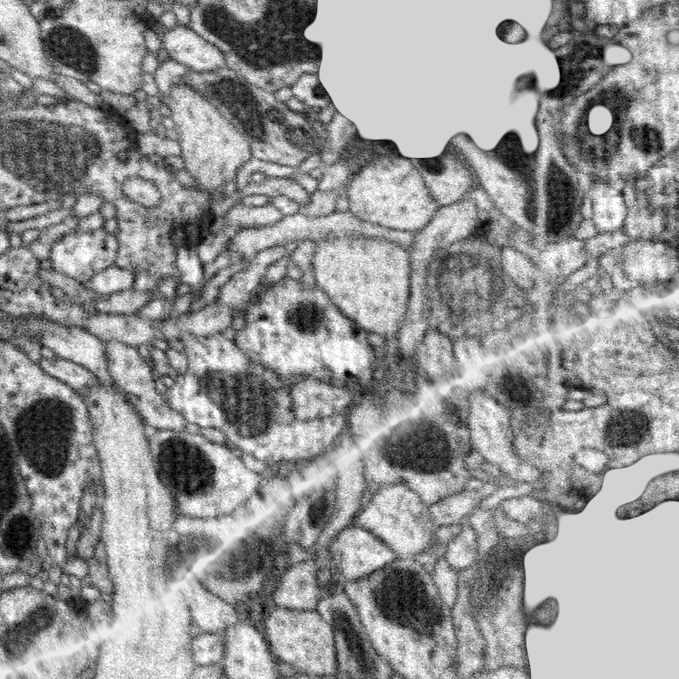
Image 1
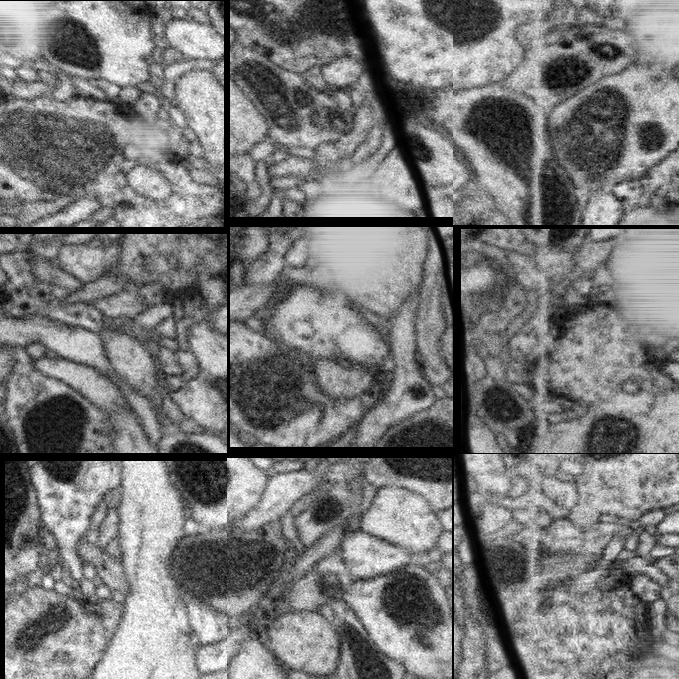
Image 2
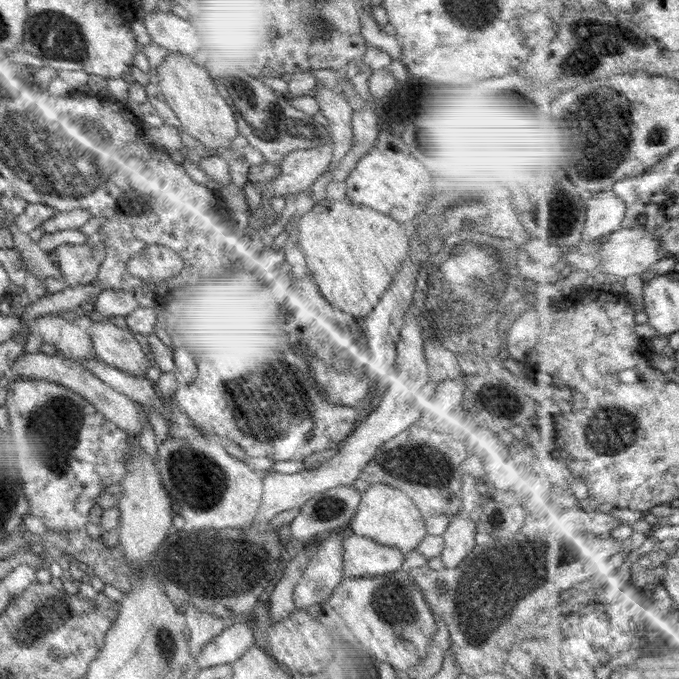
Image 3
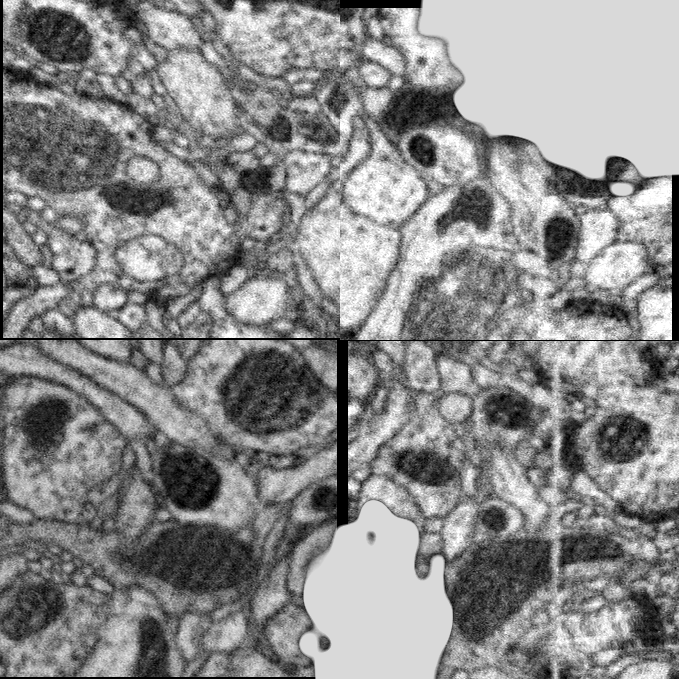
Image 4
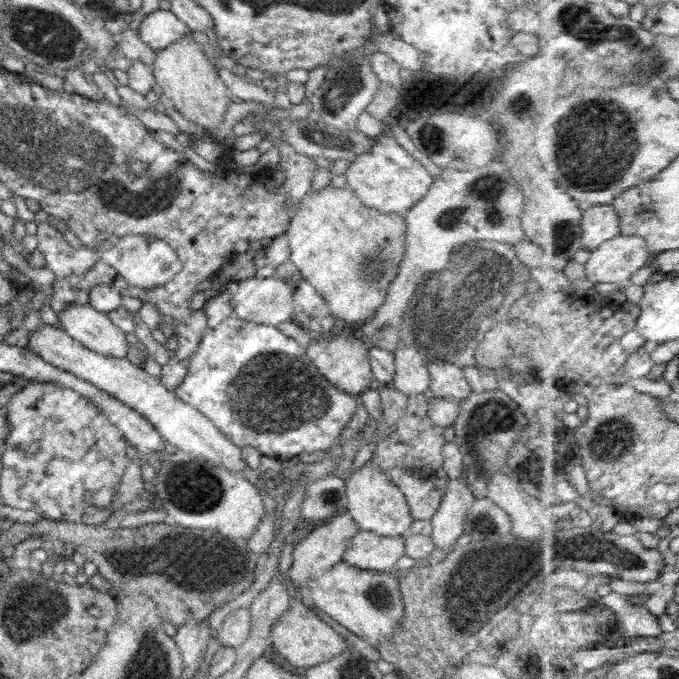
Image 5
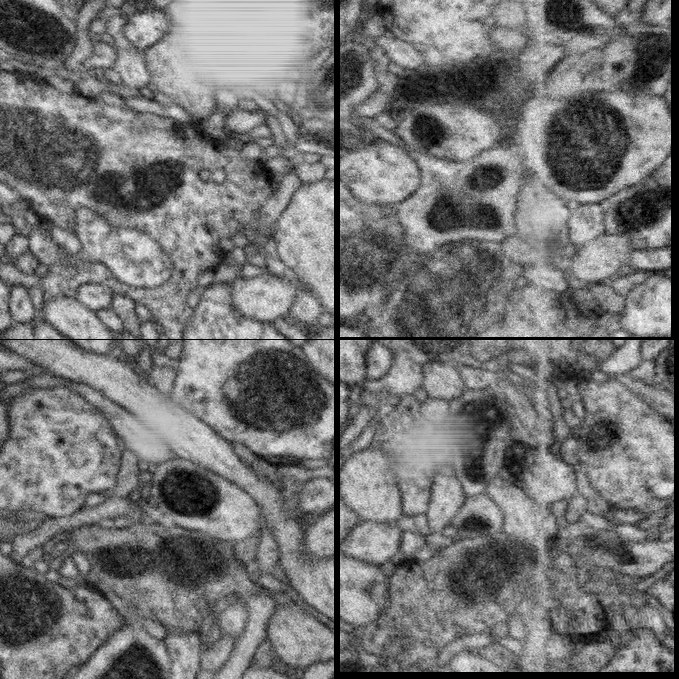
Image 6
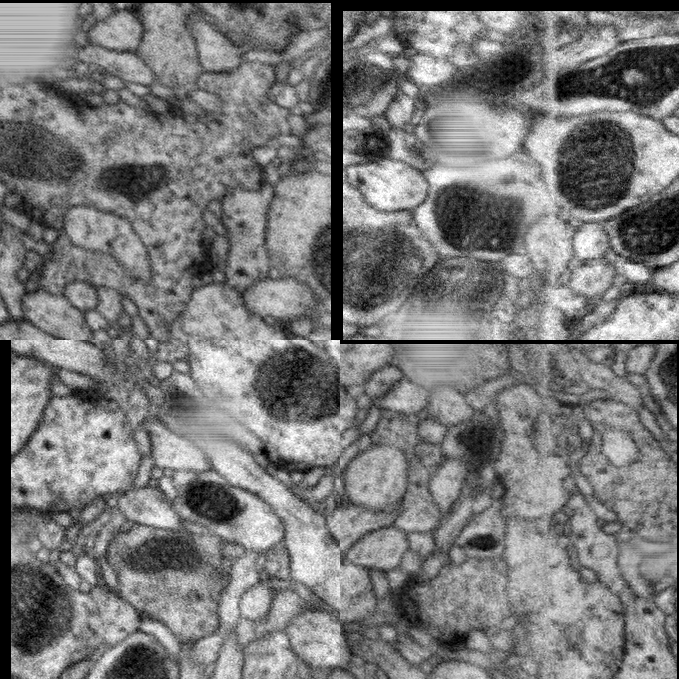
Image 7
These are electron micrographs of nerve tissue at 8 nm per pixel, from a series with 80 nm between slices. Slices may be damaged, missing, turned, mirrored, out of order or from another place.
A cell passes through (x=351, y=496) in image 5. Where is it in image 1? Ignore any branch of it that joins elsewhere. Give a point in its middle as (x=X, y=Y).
(x=395, y=515)

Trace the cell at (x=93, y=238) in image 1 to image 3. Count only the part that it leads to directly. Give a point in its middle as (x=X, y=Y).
(x=78, y=264)

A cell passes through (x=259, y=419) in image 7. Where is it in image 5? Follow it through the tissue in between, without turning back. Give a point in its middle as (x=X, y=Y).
(x=259, y=388)

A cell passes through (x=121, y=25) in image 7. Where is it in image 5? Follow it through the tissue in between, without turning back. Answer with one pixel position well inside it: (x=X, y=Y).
(x=161, y=29)

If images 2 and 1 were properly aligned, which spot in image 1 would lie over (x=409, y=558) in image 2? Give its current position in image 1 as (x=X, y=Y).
(x=399, y=553)

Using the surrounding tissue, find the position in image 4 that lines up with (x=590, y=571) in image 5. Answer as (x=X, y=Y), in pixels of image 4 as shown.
(x=598, y=572)

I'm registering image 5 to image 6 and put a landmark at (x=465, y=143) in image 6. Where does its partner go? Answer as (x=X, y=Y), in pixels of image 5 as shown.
(x=473, y=146)

